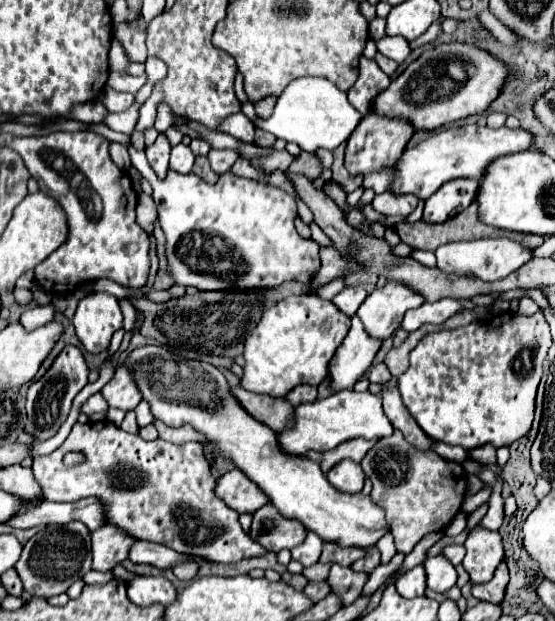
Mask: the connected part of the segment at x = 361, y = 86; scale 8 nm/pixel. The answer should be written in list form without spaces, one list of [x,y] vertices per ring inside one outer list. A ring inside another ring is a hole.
[[[361,58],[359,70],[361,70],[361,76],[355,82],[355,86],[349,90],[347,96],[349,96],[351,106],[355,106],[361,114],[369,114],[371,106],[373,106],[373,100],[383,90],[387,90],[387,86],[391,84],[391,78],[385,72],[379,70],[375,60]]]

